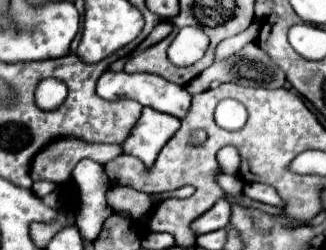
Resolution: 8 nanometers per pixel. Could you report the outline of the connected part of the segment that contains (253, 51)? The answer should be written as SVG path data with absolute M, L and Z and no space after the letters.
M248 43L242 51L236 55L214 63L206 71L202 71L196 79L188 83L188 91L192 95L204 91L212 81L220 83L240 83L246 87L268 87L278 89L284 85L286 75L282 69L278 69L268 55L256 45Z

